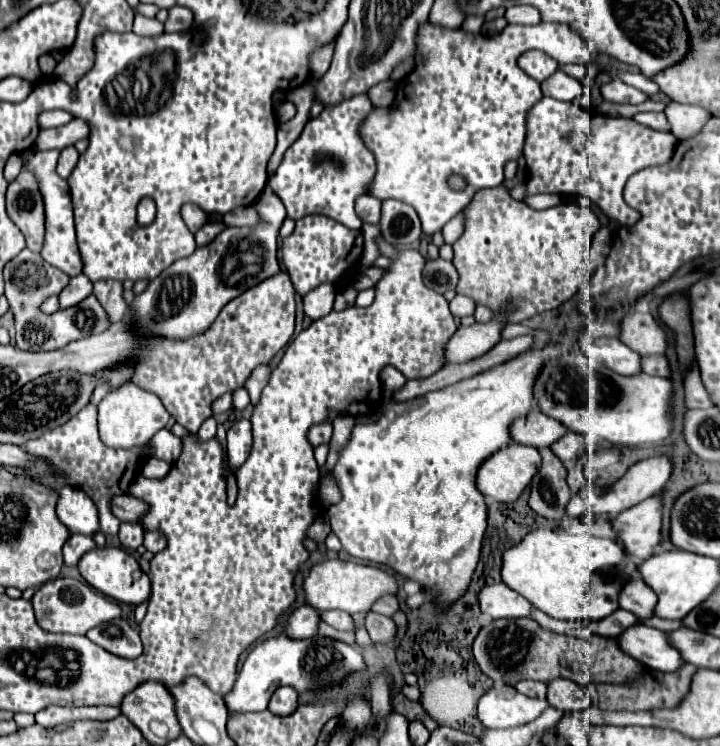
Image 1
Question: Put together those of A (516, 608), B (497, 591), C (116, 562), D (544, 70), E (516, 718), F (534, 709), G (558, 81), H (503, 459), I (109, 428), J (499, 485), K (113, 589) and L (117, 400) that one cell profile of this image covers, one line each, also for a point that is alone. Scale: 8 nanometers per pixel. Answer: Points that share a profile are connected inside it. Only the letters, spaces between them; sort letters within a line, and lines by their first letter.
A B
C K
D
E F
G
H J
I L

